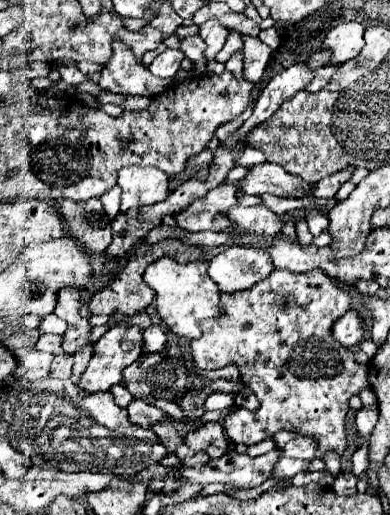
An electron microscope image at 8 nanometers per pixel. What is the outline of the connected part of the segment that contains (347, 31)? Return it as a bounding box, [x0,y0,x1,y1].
[324,21,364,63]

